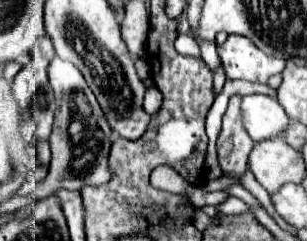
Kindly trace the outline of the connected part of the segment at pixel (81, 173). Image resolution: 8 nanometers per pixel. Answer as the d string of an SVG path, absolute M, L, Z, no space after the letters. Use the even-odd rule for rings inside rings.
M54 57L48 67L50 85L56 95L58 113L54 115L54 129L50 133L50 147L52 147L52 161L50 171L44 181L38 183L34 189L34 197L40 201L44 197L54 195L58 189L80 189L82 185L102 185L110 179L108 171L108 155L112 145L112 129L106 123L106 117L86 85L82 73L70 63L60 57Z

